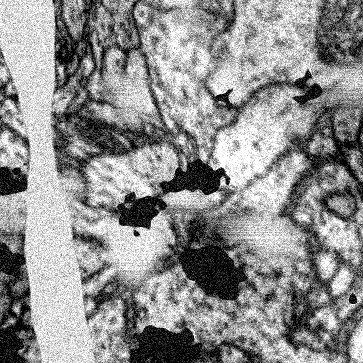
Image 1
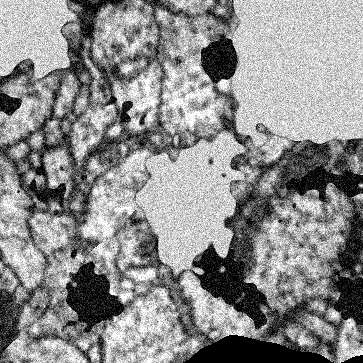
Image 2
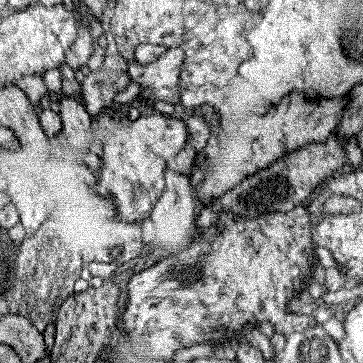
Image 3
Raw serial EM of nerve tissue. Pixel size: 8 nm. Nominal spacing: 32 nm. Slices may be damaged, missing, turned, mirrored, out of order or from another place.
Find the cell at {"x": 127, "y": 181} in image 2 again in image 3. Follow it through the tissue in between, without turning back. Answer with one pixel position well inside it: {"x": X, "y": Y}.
{"x": 134, "y": 164}

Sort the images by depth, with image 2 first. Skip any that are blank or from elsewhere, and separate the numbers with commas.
2, 3, 1

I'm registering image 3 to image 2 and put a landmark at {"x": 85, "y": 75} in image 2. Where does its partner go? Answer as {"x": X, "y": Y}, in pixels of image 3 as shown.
{"x": 102, "y": 40}

